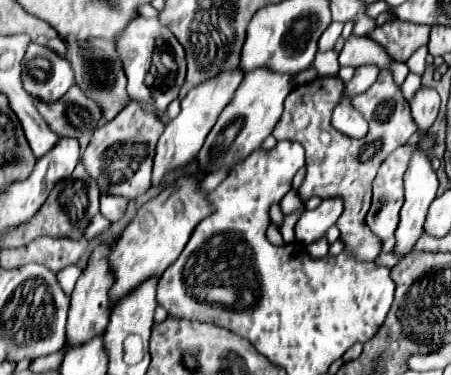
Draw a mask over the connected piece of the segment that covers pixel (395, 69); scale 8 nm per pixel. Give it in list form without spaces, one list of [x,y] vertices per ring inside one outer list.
[[[350,35],[340,57],[338,57],[338,61],[340,61],[340,65],[352,65],[352,67],[376,63],[380,69],[390,69],[390,73],[394,75],[394,81],[398,85],[408,75],[408,67],[404,63],[394,61],[380,43],[376,43],[374,39],[370,39],[366,35],[362,35],[362,37]]]

